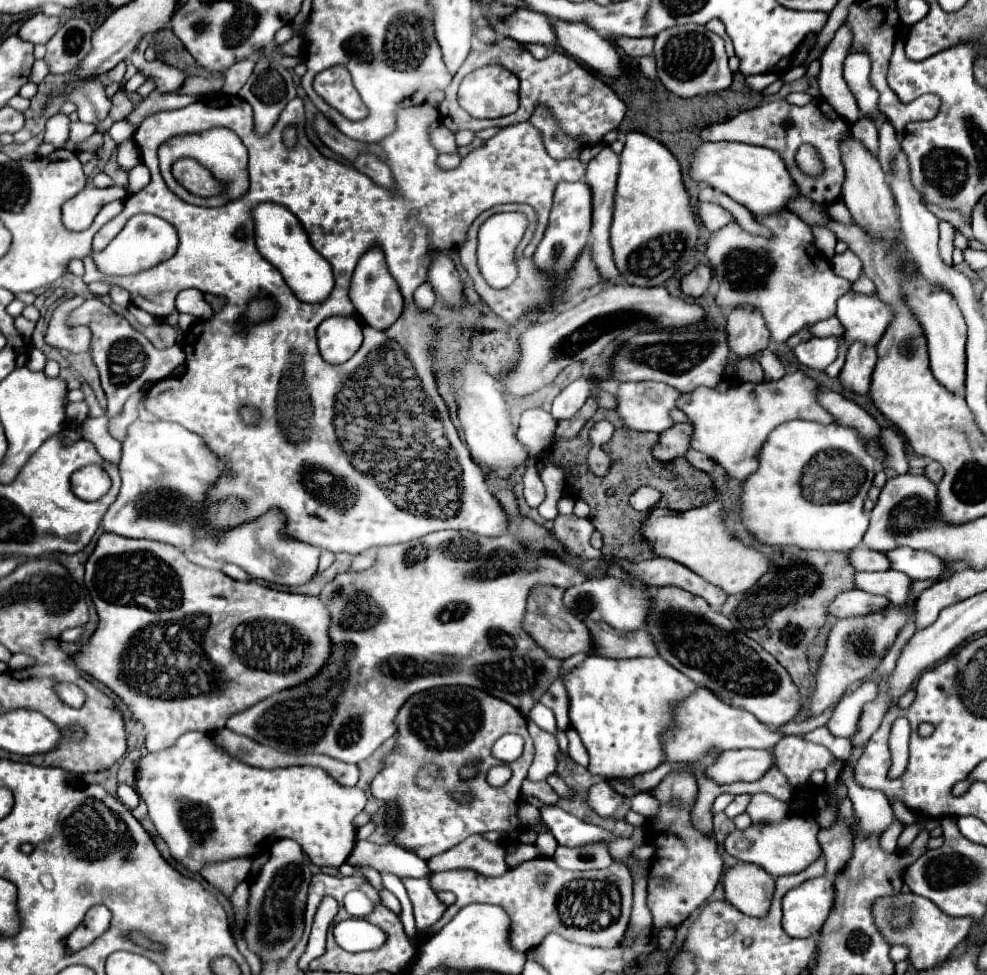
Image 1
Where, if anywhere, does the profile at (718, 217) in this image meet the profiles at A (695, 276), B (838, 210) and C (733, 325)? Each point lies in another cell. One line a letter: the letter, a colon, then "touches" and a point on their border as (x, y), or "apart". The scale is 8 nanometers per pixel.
A: apart
B: apart
C: apart

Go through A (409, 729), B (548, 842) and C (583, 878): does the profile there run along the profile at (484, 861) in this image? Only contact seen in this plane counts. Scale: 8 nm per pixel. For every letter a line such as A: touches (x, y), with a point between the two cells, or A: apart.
A: touches (451, 846)
B: apart
C: touches (472, 870)

